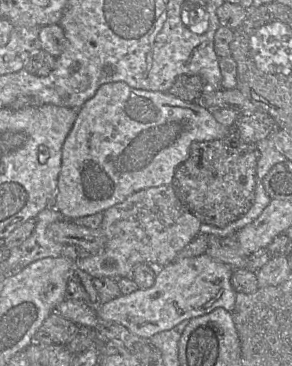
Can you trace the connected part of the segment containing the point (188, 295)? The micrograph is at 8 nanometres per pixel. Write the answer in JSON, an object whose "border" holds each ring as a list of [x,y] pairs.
{"border":[[[206,253],[177,259],[157,269],[155,283],[150,288],[138,288],[128,295],[121,294],[97,306],[96,311],[100,318],[121,324],[133,334],[150,339],[154,334],[170,330],[184,320],[208,314],[219,307],[232,313],[237,294],[231,284],[233,270]]]}

